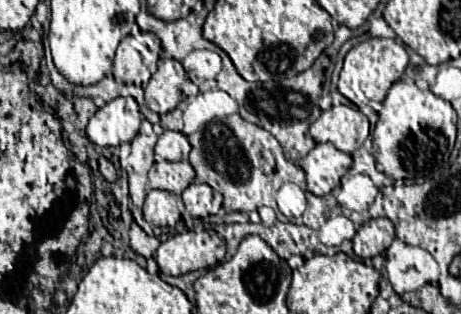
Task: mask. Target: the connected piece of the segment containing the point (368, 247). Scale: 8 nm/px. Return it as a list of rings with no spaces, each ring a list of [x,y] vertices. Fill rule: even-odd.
[[[389,218],[367,220],[353,238],[353,252],[359,258],[373,258],[383,254],[395,240],[395,228]]]

